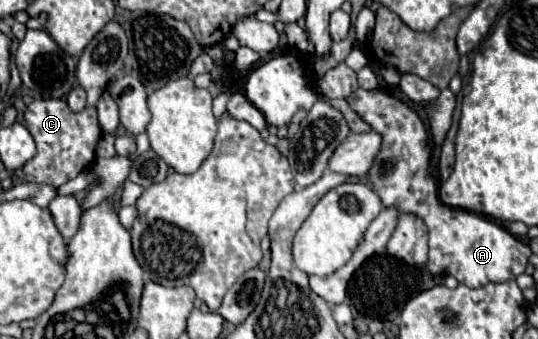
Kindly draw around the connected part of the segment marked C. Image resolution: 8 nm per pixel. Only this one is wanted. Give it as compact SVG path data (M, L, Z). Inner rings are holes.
M40 99L32 101L24 109L24 121L38 147L36 155L22 167L28 183L60 187L66 181L74 179L78 173L92 169L96 147L102 137L96 119L96 107L86 107L78 113L72 113L64 99Z

